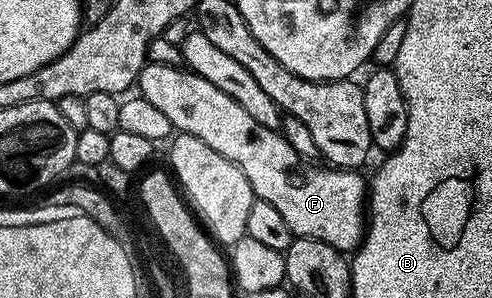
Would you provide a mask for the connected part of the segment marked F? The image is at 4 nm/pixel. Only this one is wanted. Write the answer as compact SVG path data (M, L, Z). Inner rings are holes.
M146 63L137 75L135 88L139 95L151 102L151 106L157 107L162 114L167 114L178 133L186 132L198 136L200 140L207 142L207 146L211 146L211 150L235 162L235 166L239 166L239 170L247 174L247 182L251 182L254 197L263 202L271 202L271 206L275 206L275 210L279 210L281 217L287 221L287 226L291 226L294 237L306 236L312 240L327 242L327 246L337 248L342 254L352 253L360 245L367 227L367 180L360 176L360 171L333 166L316 168L316 163L302 160L301 155L285 141L280 131L259 126L259 122L255 122L255 118L251 118L251 114L247 114L247 110L243 110L239 102L223 94L219 86L211 86L207 78L184 67Z

